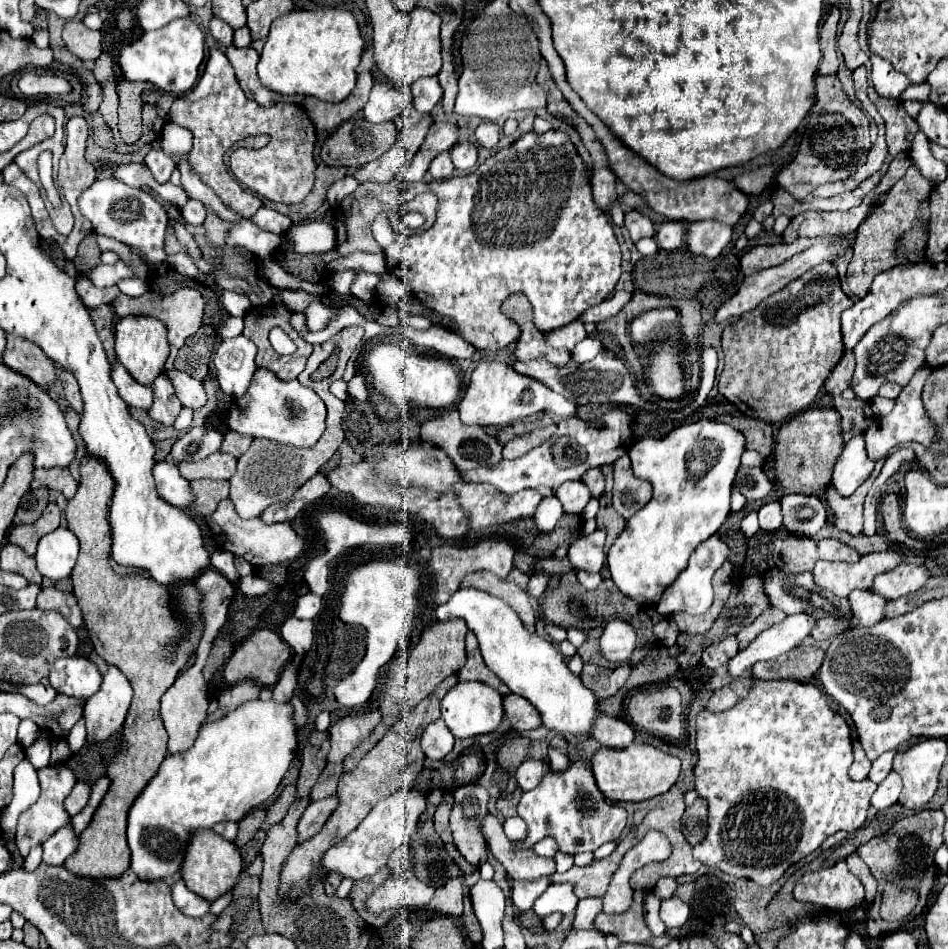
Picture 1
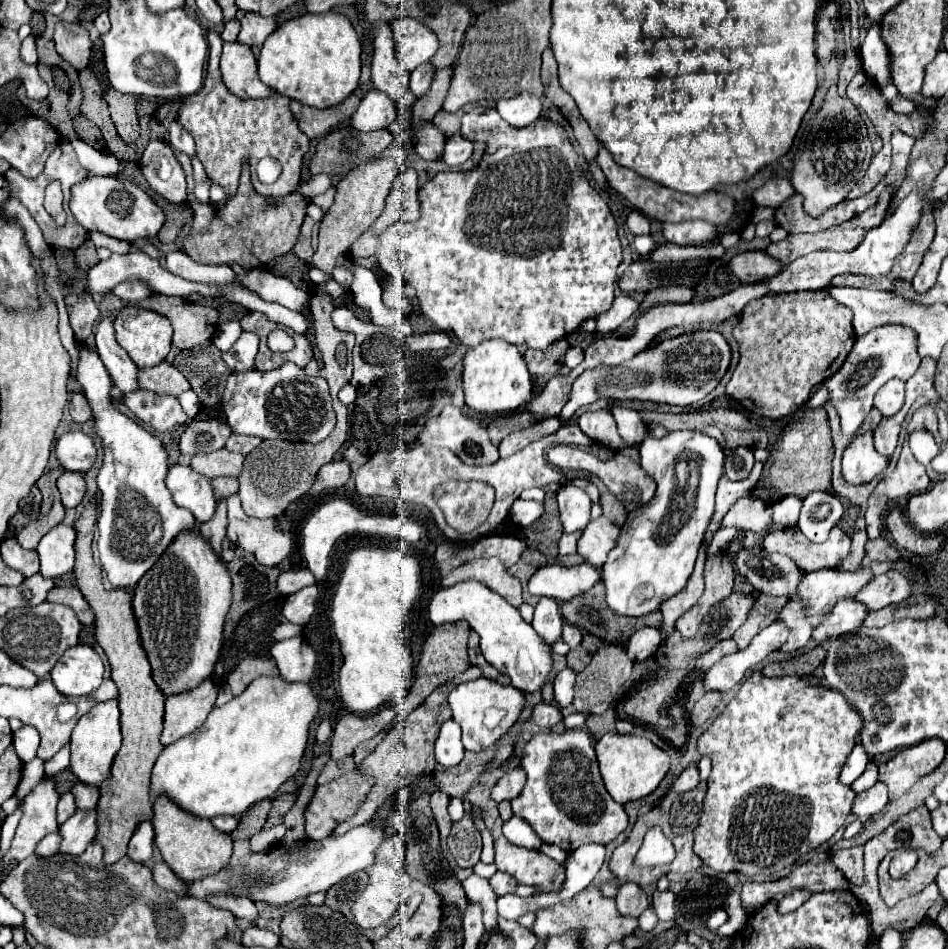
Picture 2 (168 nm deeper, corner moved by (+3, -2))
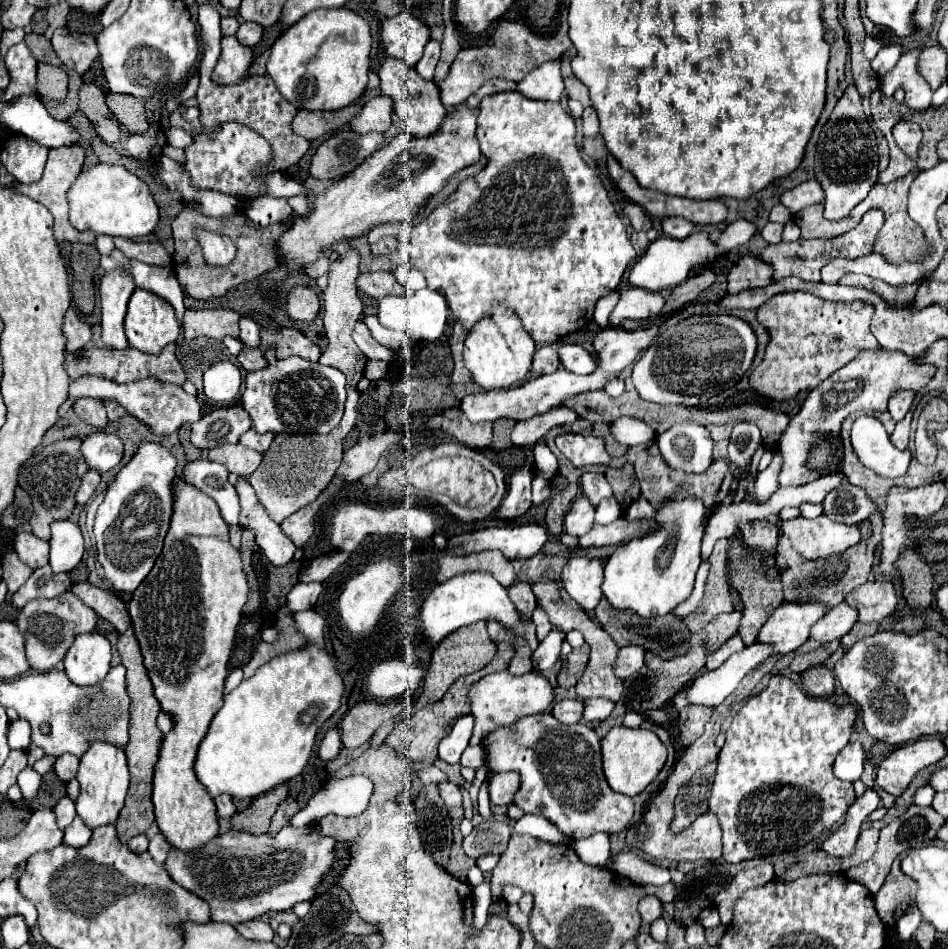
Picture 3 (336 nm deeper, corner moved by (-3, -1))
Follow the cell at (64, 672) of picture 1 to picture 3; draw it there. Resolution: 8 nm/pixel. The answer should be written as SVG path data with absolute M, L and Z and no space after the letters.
M98 632L78 634L64 656L68 678L78 686L92 686L110 670L110 640Z

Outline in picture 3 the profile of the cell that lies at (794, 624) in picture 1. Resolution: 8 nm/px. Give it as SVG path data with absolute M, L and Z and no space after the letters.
M754 642L742 652L732 654L720 668L700 674L688 688L688 702L698 706L720 706L728 694L732 694L742 678L772 652L770 644Z

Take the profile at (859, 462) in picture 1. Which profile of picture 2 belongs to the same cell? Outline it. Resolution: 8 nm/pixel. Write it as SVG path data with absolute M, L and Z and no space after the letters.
M864 433L846 447L842 457L842 477L850 485L864 485L870 483L886 465L888 457L874 451L872 433Z

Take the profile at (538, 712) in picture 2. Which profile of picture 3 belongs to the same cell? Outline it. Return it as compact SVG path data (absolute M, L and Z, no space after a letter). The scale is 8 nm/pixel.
M562 700L562 702L556 702L552 708L552 714L562 724L578 724L582 720L582 712L584 712L582 700Z

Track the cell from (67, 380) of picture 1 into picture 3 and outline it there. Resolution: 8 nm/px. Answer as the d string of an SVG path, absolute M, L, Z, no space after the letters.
M80 398L74 404L74 412L82 420L86 420L86 424L92 426L92 428L104 428L104 426L108 426L108 416L106 416L106 408L104 408L102 400Z

